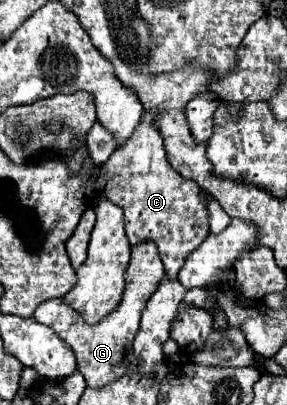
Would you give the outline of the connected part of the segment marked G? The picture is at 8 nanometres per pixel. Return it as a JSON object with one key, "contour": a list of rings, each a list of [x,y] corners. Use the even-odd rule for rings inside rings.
{"contour":[[[145,240],[143,244],[131,246],[131,264],[127,268],[127,284],[121,298],[121,304],[117,310],[113,310],[109,316],[105,316],[99,324],[87,324],[81,320],[81,316],[67,304],[61,302],[61,298],[47,300],[43,306],[37,308],[35,320],[41,324],[47,324],[55,330],[55,334],[73,350],[77,358],[77,370],[83,374],[89,388],[103,388],[109,382],[121,378],[127,370],[127,356],[133,346],[133,338],[139,328],[141,314],[145,310],[145,304],[149,296],[157,290],[159,282],[163,280],[165,270],[161,264],[161,258],[157,254],[155,244]]]}

